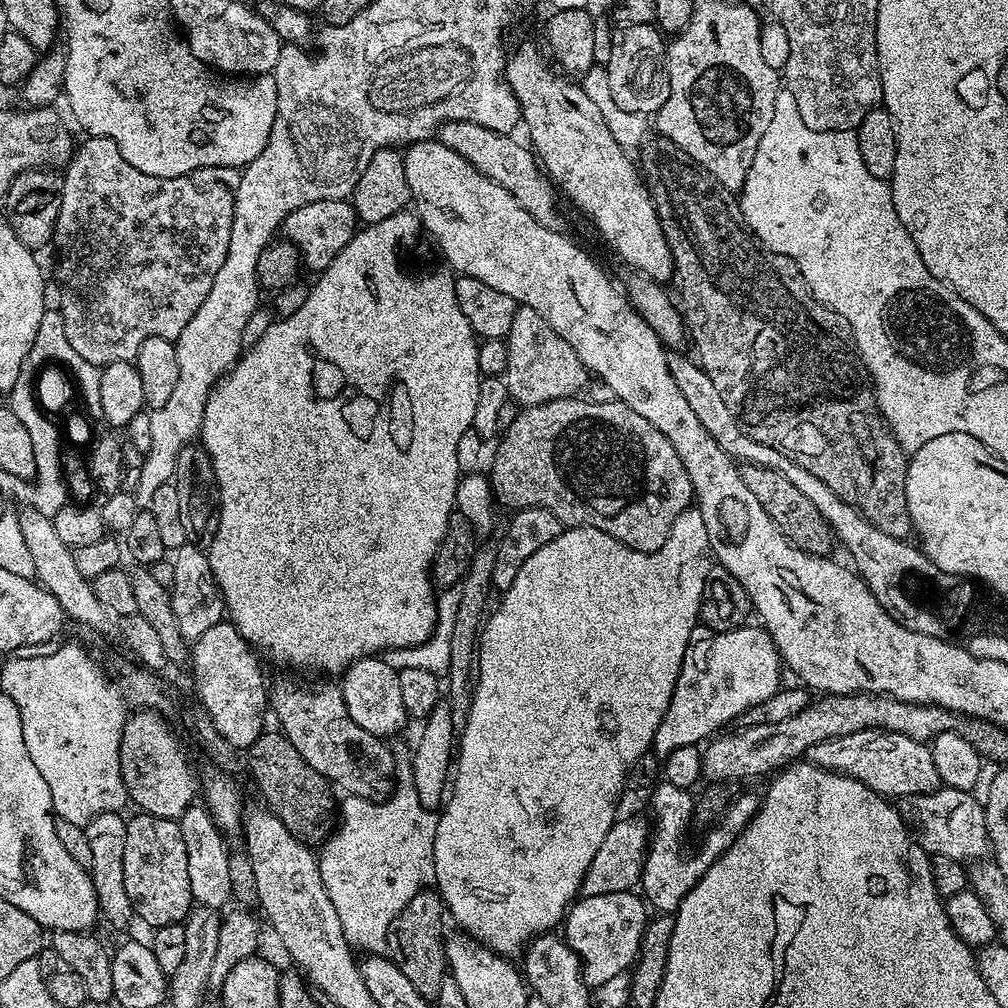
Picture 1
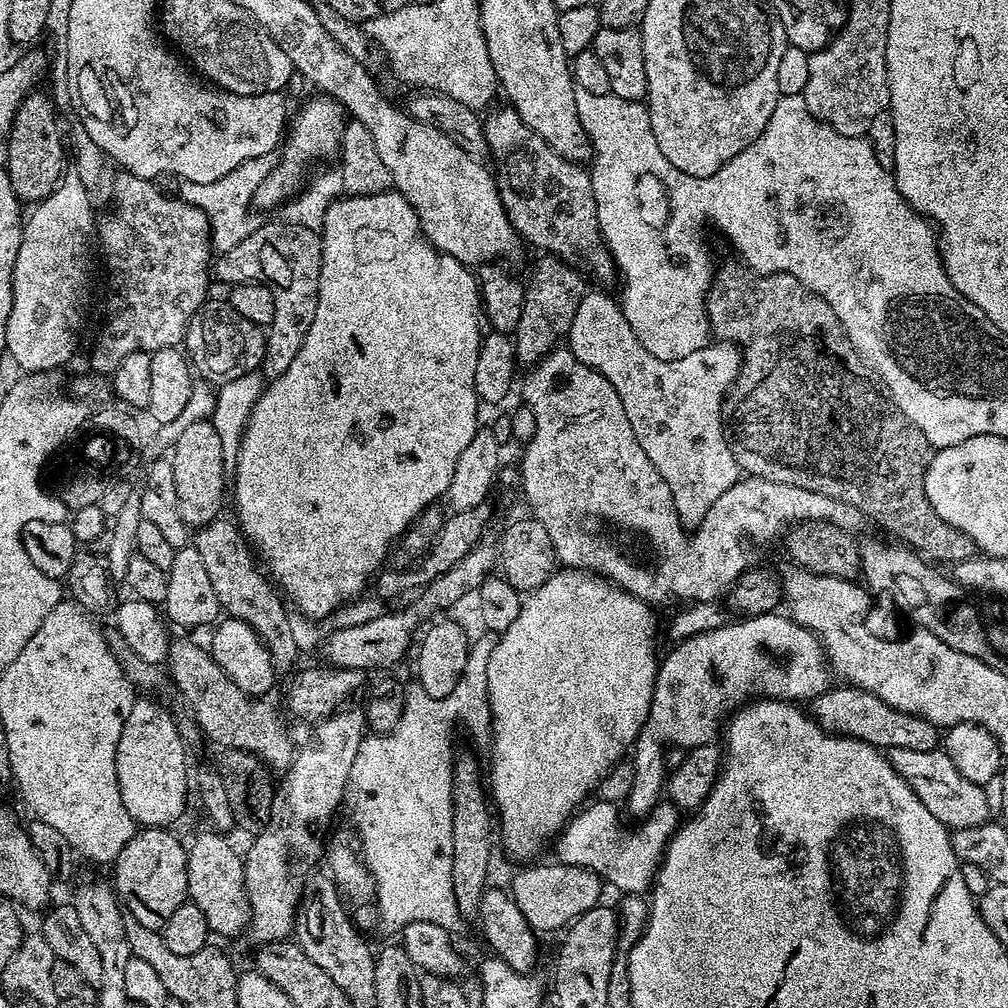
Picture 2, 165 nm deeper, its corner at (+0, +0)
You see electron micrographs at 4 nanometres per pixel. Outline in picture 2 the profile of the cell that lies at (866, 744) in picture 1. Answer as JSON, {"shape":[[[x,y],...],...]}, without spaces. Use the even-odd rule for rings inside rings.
{"shape":[[[939,747],[934,750],[893,748],[887,753],[887,758],[900,777],[918,794],[926,810],[930,810],[930,814],[934,814],[934,818],[938,818],[938,822],[945,824],[949,830],[989,823],[990,813],[983,787],[970,782],[970,778],[962,778],[954,762],[950,762],[948,755]]]}

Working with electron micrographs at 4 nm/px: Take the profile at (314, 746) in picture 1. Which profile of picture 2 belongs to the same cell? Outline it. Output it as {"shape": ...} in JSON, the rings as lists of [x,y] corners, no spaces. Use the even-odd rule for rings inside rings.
{"shape":[[[224,519],[211,520],[206,526],[195,529],[190,540],[191,547],[196,548],[198,554],[202,554],[202,562],[206,565],[210,582],[218,594],[221,609],[231,619],[241,620],[251,626],[254,634],[258,634],[258,638],[262,638],[270,650],[272,665],[277,673],[284,674],[295,666],[298,658],[290,631],[289,605],[275,583],[262,571],[261,565],[244,539],[244,533],[231,519]]]}

